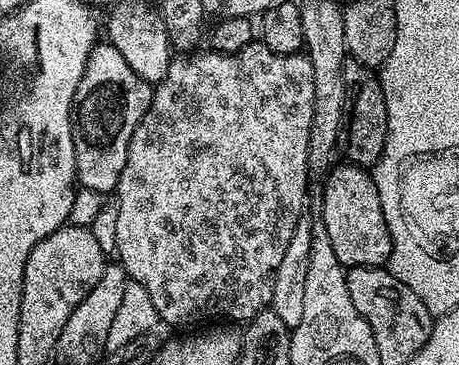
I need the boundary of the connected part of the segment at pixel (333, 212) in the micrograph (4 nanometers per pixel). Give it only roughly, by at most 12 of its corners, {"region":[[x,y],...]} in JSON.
{"region":[[334,164],[319,219],[349,269],[384,266],[391,235],[368,168]]}

